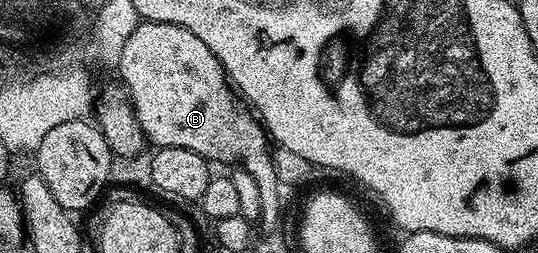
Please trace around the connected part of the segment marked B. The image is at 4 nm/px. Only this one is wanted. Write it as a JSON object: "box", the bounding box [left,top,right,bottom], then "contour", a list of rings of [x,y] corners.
{"box":[115,21,282,235],"contour":[[[141,21],[135,33],[127,37],[127,45],[123,45],[123,53],[117,58],[115,67],[121,70],[120,82],[129,92],[135,117],[146,140],[154,148],[191,149],[191,153],[199,153],[199,157],[214,164],[231,163],[246,170],[259,187],[262,201],[260,234],[261,231],[265,235],[271,234],[281,219],[282,191],[273,182],[277,179],[277,171],[274,152],[269,151],[271,139],[260,118],[231,86],[215,53],[211,53],[191,29],[174,23]]]}

